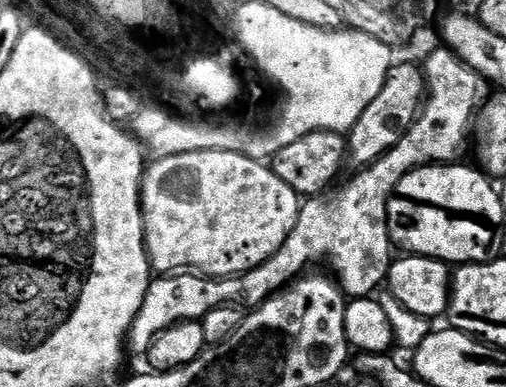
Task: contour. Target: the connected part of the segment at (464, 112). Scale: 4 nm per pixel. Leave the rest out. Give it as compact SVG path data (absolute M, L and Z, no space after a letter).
M438 47L427 57L427 62L422 62L421 76L425 86L425 104L420 108L416 117L403 137L383 157L378 157L375 162L360 168L359 173L348 185L343 185L339 190L336 188L330 195L320 195L302 202L297 223L293 231L289 231L289 239L265 259L257 267L245 271L240 277L204 277L198 271L180 271L174 275L159 275L152 280L149 291L145 295L145 303L141 303L141 311L137 311L137 319L133 319L133 327L127 332L126 344L139 355L146 354L147 349L153 343L153 339L161 331L173 327L182 321L202 322L209 311L217 311L222 305L234 305L236 307L258 307L286 289L293 281L308 272L310 265L319 265L324 261L330 272L337 278L344 294L348 298L372 296L386 282L387 275L393 262L393 242L387 226L387 200L394 194L397 183L405 179L415 169L421 169L424 165L437 165L440 163L455 163L460 160L463 148L468 148L469 138L473 133L473 122L489 96L489 82L477 71L473 71L455 54L452 49Z

